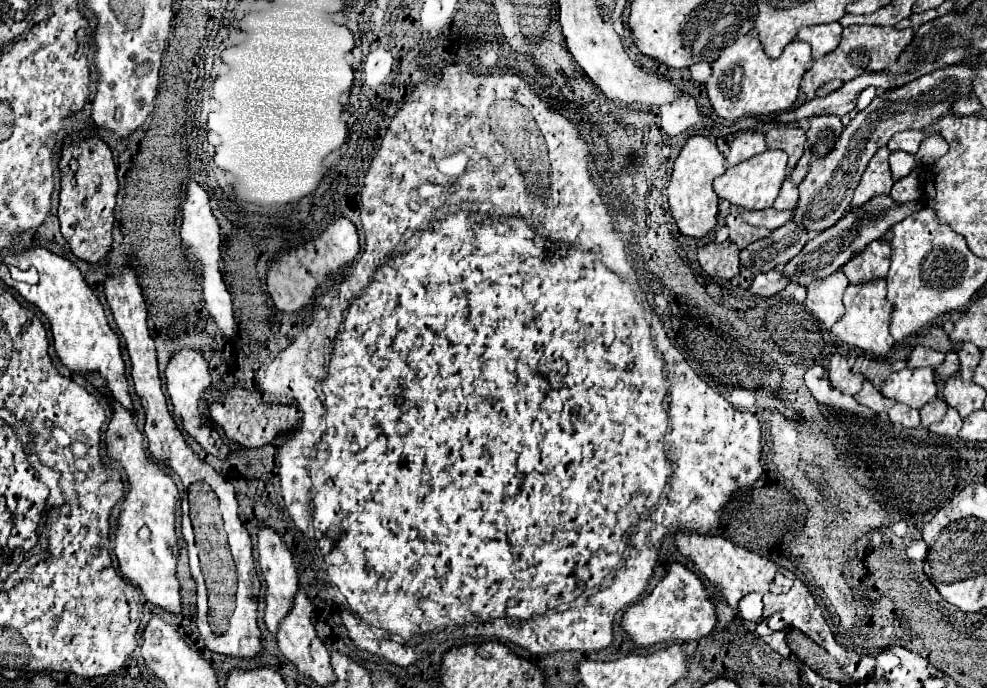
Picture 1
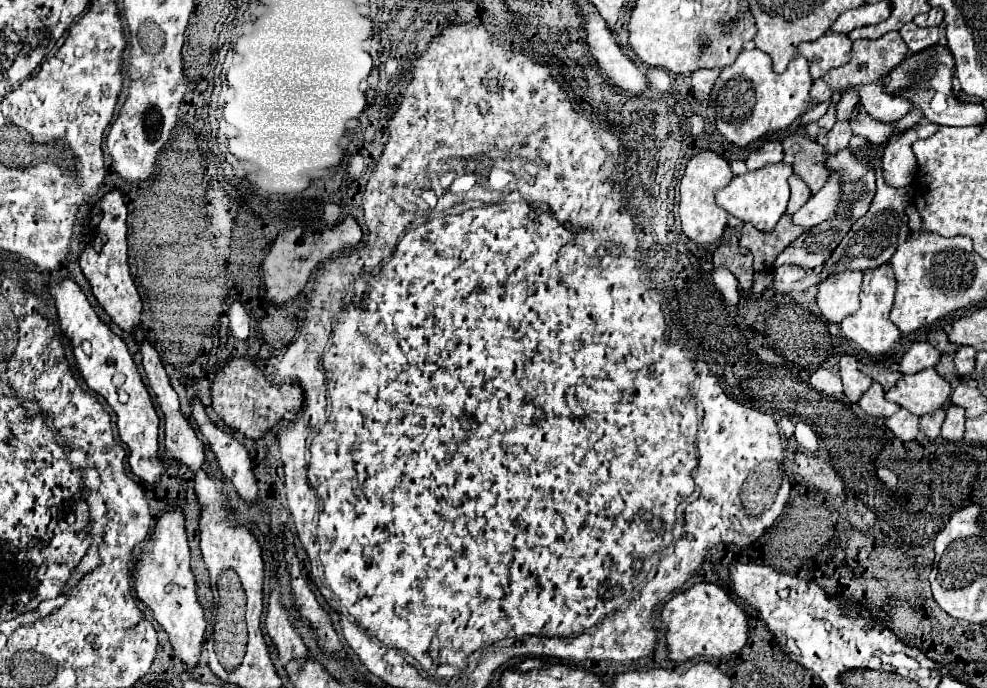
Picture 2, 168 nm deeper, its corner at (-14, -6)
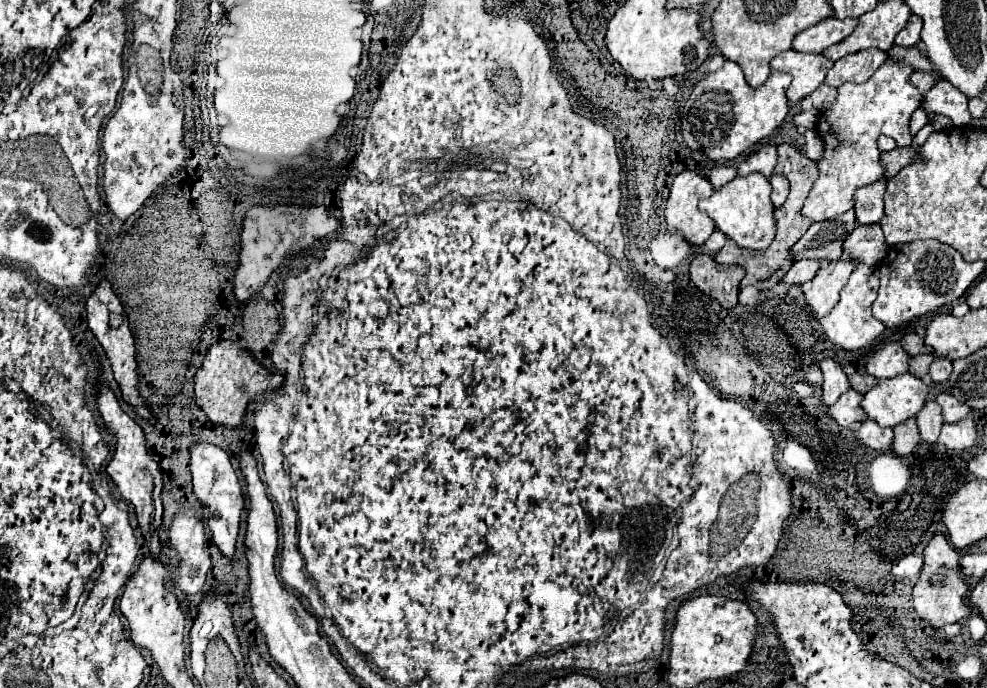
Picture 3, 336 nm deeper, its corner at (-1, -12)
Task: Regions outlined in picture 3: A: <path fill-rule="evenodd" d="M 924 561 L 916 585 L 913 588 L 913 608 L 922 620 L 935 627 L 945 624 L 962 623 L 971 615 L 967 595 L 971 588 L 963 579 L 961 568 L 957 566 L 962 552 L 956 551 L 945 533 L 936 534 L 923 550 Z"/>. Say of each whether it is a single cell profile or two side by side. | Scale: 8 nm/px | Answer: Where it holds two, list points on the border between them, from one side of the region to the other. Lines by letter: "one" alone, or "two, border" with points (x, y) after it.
A: one

